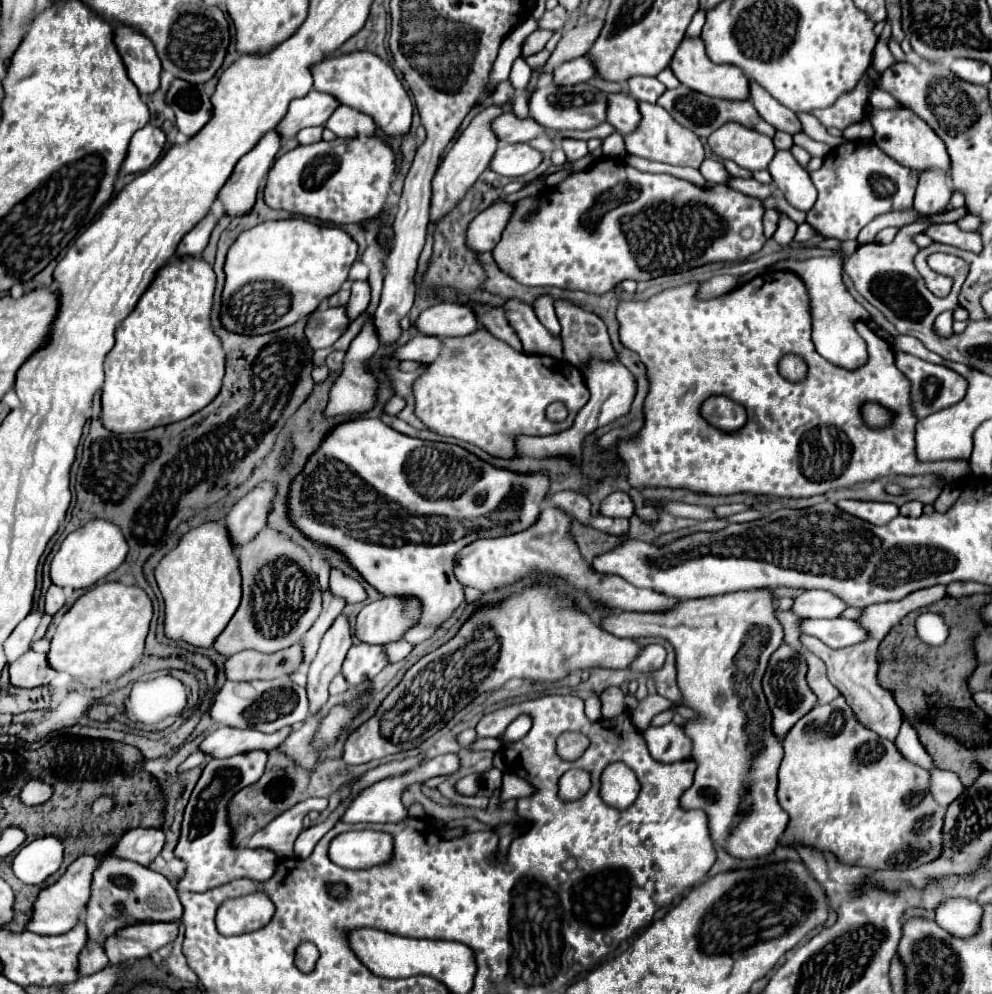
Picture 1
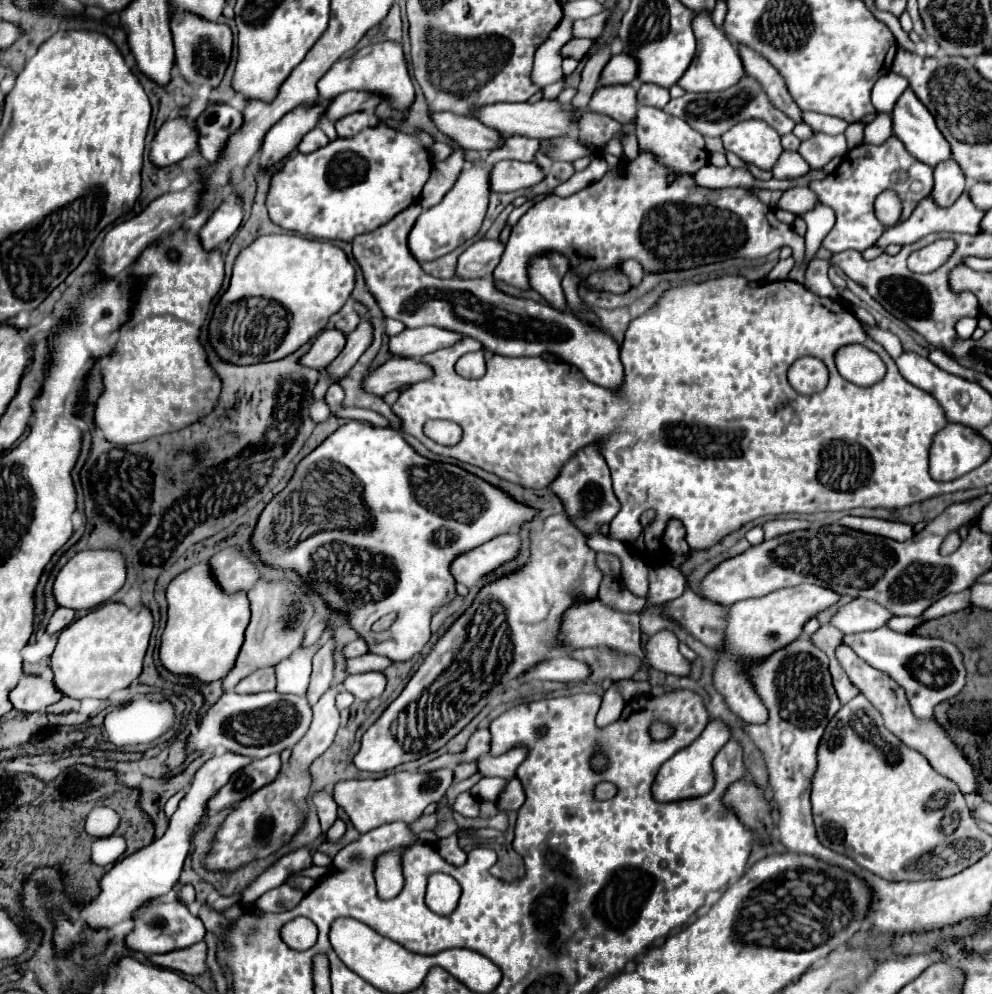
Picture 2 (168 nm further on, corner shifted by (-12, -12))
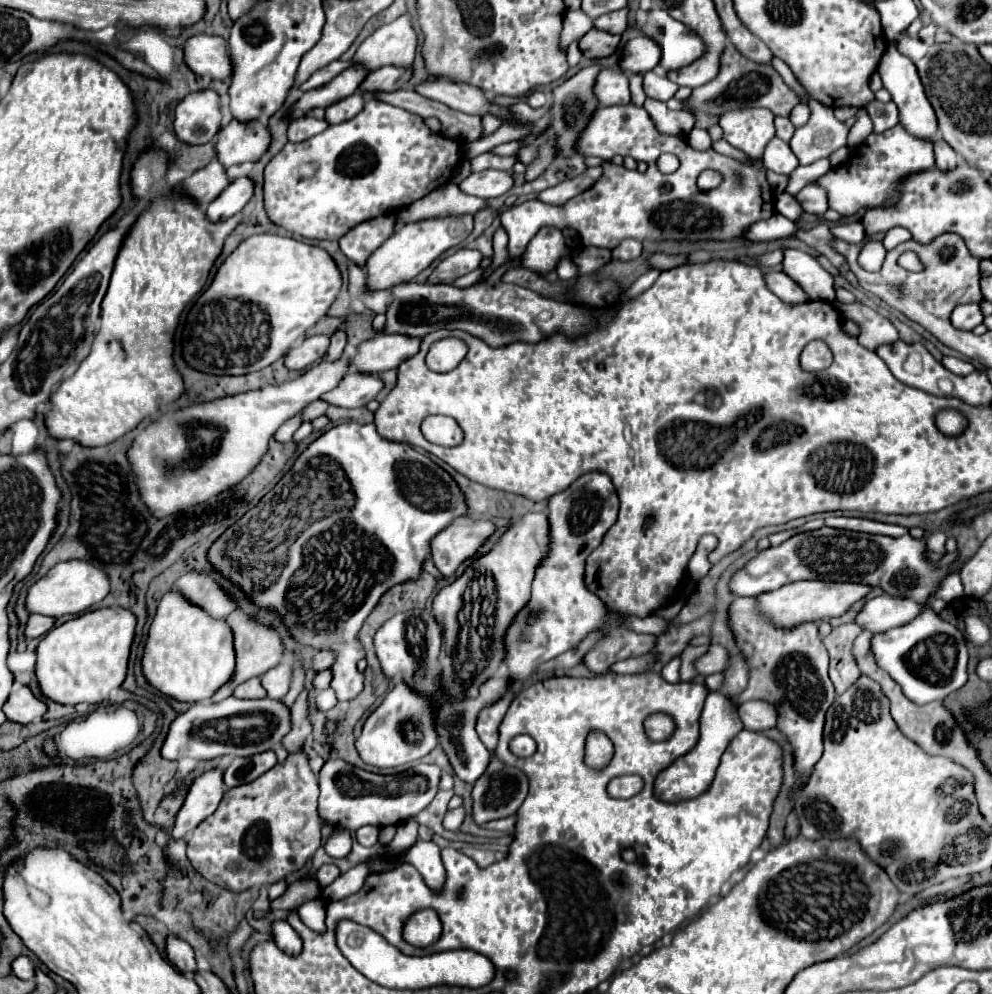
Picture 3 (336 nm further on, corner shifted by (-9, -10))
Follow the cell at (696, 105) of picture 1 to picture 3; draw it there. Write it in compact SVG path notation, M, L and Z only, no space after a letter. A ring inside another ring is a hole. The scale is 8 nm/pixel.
M727 44L725 52L721 56L719 76L715 80L711 80L709 84L695 88L687 100L677 100L677 98L667 100L667 106L669 106L669 110L689 108L693 114L703 112L709 116L721 116L729 110L741 110L741 108L767 108L775 116L787 118L791 114L793 106L797 104L797 100L799 98L795 96L795 92L791 88L787 88L787 84L781 80L781 76L771 66L755 64L755 62L747 60L745 56L741 56L731 44Z

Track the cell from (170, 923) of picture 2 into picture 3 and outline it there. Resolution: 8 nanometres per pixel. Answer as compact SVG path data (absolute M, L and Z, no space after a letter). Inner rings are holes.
M167 936L167 940L165 940L165 954L167 954L169 962L183 974L189 974L189 972L193 972L197 968L191 944L185 942L179 936Z

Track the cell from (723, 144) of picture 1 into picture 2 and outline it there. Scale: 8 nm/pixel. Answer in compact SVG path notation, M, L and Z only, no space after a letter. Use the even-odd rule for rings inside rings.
M744 120L732 126L724 136L724 148L738 154L744 162L752 162L762 170L770 170L782 154L778 132L764 120Z

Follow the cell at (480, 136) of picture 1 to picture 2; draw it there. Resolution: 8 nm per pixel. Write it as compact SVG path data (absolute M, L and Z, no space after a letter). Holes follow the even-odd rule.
M480 160L468 162L464 166L464 170L460 172L454 188L442 198L442 202L424 210L420 214L420 218L416 220L416 224L408 236L410 254L422 264L422 262L438 260L438 258L450 254L452 250L456 250L466 240L474 238L482 226L484 214L488 208L488 196L490 196L488 170L482 166Z

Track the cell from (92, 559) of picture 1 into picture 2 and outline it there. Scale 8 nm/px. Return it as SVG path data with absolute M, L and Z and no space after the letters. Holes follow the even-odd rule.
M84 550L74 554L54 580L54 600L58 606L72 610L92 610L110 600L126 580L124 556L112 550Z

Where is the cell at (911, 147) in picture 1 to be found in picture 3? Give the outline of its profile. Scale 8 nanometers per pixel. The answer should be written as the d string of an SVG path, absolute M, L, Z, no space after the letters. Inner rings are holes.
M889 46L885 56L881 58L879 62L879 68L877 68L881 80L883 80L883 86L889 90L889 94L893 96L893 102L897 104L899 108L899 124L905 126L905 130L909 134L913 134L915 138L929 138L929 142L935 142L935 136L937 136L937 118L935 118L935 112L925 96L925 90L923 90L923 84L917 76L917 68L915 64L901 56L897 52L897 48Z

